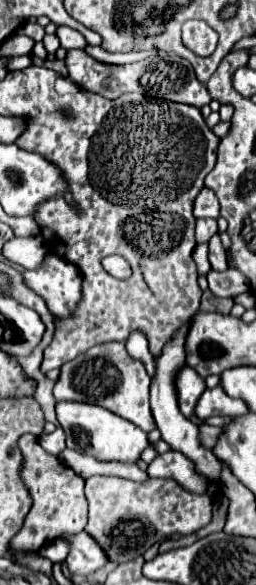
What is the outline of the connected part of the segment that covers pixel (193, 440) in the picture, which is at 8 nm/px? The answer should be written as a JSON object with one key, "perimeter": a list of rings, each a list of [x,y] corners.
{"perimeter":[[[191,322],[179,326],[177,334],[173,334],[161,354],[155,358],[155,376],[151,378],[151,410],[153,410],[153,418],[157,422],[157,428],[163,436],[163,440],[173,448],[173,450],[179,450],[183,452],[187,458],[191,458],[197,466],[197,470],[201,470],[201,474],[205,474],[209,478],[209,496],[215,496],[219,492],[219,462],[215,458],[213,452],[209,452],[207,448],[203,448],[199,444],[199,430],[197,430],[197,424],[191,422],[189,418],[185,418],[179,410],[179,400],[177,400],[177,388],[175,388],[175,378],[179,374],[179,370],[185,366],[185,340],[187,340],[187,334],[189,334],[189,328],[191,328]]]}

